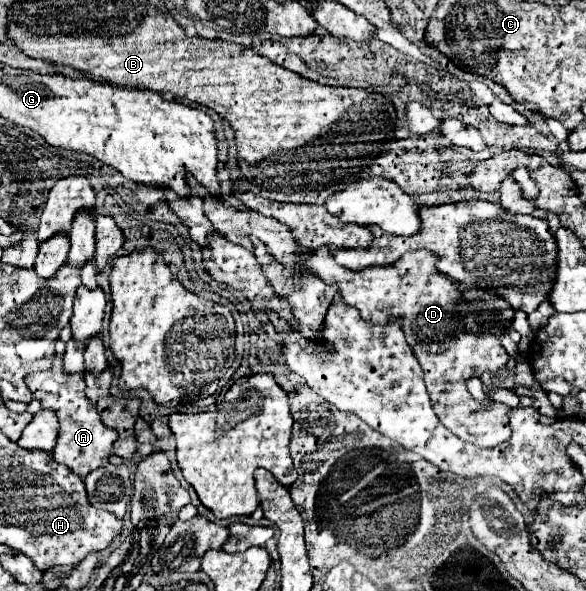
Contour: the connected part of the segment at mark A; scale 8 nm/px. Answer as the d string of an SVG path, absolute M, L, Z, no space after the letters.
M55 359L55 363L47 371L27 375L25 383L27 383L29 391L33 393L33 399L37 399L43 409L53 411L59 419L61 433L59 433L59 443L53 449L53 459L57 459L57 463L65 463L79 477L85 477L93 469L107 465L107 459L111 455L111 447L117 439L117 431L107 429L101 423L99 413L89 405L89 401L85 397L83 373L69 375L63 371L61 359Z

